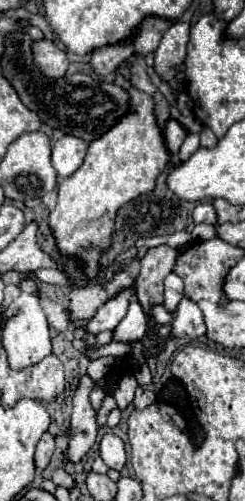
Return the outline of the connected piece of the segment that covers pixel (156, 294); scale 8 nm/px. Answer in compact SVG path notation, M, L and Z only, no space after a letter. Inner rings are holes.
M169 245L151 247L141 259L141 273L137 277L137 299L145 313L151 305L163 303L163 279L173 271L177 251Z

